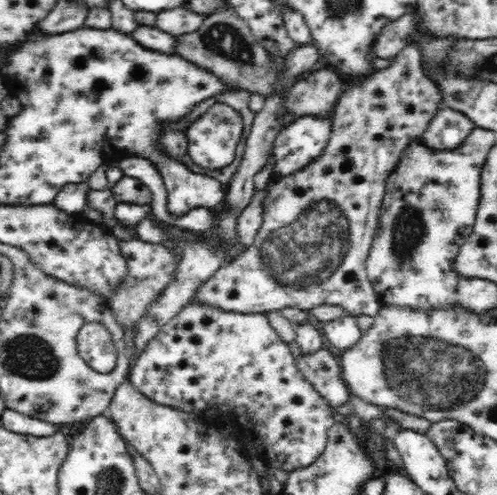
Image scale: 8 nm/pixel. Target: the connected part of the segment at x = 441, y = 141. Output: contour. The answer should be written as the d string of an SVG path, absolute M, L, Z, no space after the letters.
M443 106L426 128L422 140L432 150L458 148L475 127L462 112Z

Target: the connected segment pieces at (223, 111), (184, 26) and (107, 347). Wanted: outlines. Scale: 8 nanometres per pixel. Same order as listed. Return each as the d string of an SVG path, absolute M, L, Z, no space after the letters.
M214 103L194 124L190 124L188 136L188 152L192 160L204 170L216 170L228 166L234 160L237 144L241 142L243 119L237 110L224 103Z
M189 7L172 8L172 10L162 10L157 13L155 27L172 36L180 36L196 32L205 18L205 14L196 14Z
M86 323L76 335L79 355L94 370L106 374L116 366L117 350L112 334L102 323Z

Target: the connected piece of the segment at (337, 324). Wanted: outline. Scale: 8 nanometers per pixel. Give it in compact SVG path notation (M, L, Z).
M346 314L336 320L319 323L319 327L325 344L332 344L336 349L339 348L342 351L356 344L363 334L358 328L356 317Z

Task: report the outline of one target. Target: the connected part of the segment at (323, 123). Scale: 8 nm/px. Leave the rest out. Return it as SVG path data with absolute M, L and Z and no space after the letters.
M296 117L294 122L284 127L276 137L272 172L286 176L304 168L322 154L330 135L329 117Z

